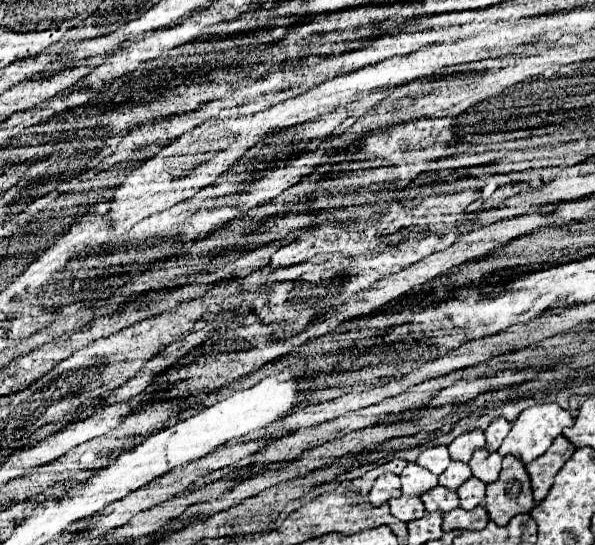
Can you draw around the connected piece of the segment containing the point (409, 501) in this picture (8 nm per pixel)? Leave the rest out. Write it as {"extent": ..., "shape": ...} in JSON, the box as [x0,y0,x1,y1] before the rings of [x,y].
{"extent":[388,495,426,523],"shape":[[[402,495],[402,497],[390,499],[388,505],[390,505],[390,513],[406,523],[412,519],[420,519],[426,513],[424,503],[416,495]]]}

